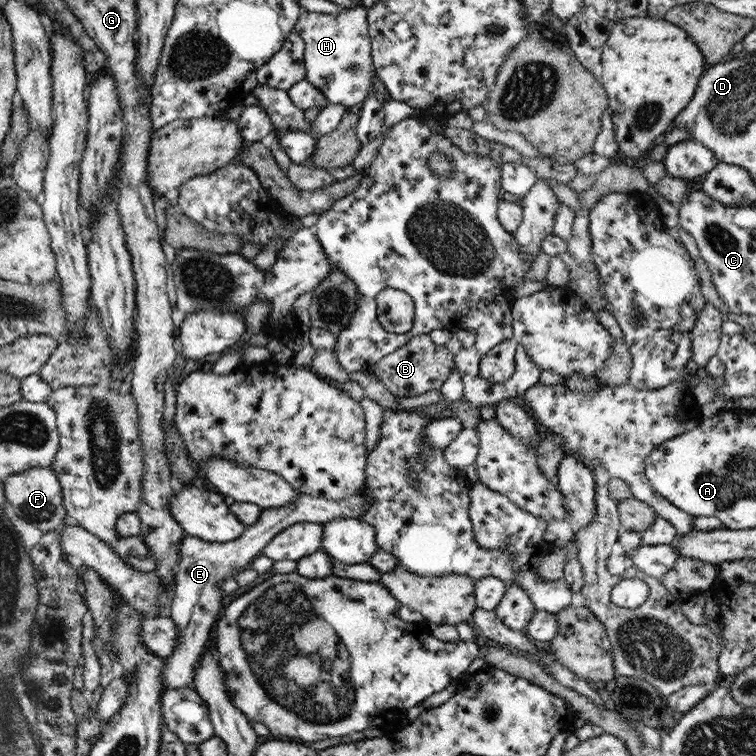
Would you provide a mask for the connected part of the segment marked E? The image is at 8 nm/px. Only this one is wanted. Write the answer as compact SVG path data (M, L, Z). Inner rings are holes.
M365 486L355 489L353 493L339 501L331 501L325 497L311 496L297 491L293 503L261 509L257 520L247 525L243 534L229 542L205 542L197 537L183 536L177 550L179 553L177 566L173 568L175 578L172 587L173 596L167 609L167 616L173 619L177 627L177 644L173 646L173 652L169 654L169 657L163 658L163 670L161 670L163 686L169 689L191 686L194 668L203 650L203 644L214 630L217 621L215 616L221 608L221 597L225 594L221 590L221 584L243 568L247 568L277 532L299 522L315 522L321 525L335 518L361 519L361 514L367 510L368 504L369 492Z

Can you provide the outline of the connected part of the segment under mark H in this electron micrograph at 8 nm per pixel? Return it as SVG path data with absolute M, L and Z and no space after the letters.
M365 6L348 8L341 14L301 10L292 30L304 42L304 79L323 94L325 102L341 104L345 108L363 104L369 84L373 76L376 76L370 54Z

